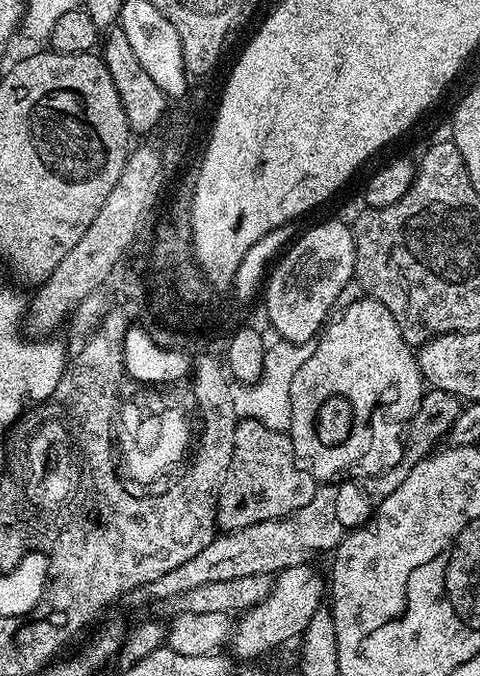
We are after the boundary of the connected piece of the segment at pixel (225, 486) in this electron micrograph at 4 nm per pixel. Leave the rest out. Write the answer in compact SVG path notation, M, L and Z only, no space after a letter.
M241 419L234 430L234 450L232 461L223 469L224 481L218 484L216 498L216 526L224 532L232 532L235 528L254 526L258 522L267 520L279 520L281 516L287 516L297 512L318 490L318 481L296 455L292 438L288 432L270 430L262 426L257 420Z

